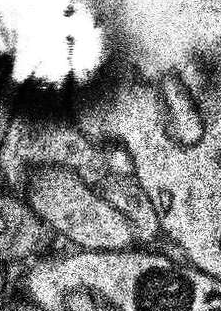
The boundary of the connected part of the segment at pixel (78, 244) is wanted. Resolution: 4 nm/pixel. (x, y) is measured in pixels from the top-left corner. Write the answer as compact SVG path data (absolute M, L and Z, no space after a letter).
M44 167L26 185L25 191L26 203L30 204L37 218L41 218L54 235L56 232L64 236L76 249L85 252L125 252L134 245L131 243L136 243L137 237L129 218L125 218L117 206L107 201L106 195L99 193L98 196L95 193L98 191L70 168Z

